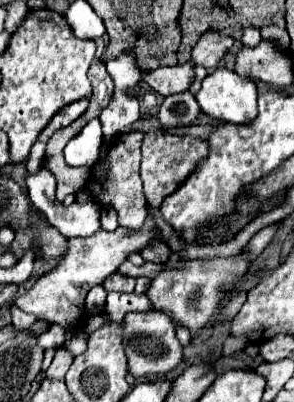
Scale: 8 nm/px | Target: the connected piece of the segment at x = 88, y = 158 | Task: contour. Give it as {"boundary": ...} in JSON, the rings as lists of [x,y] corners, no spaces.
{"boundary":[[[93,119],[89,125],[85,125],[79,131],[79,135],[73,137],[71,149],[65,147],[65,163],[73,167],[81,167],[81,165],[91,167],[101,153],[101,143],[103,143],[101,123],[99,119]]]}

